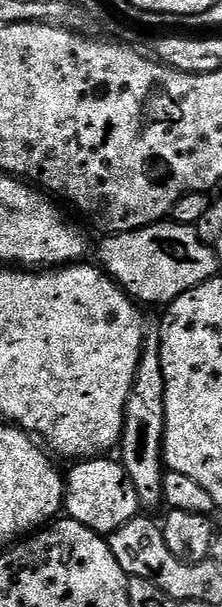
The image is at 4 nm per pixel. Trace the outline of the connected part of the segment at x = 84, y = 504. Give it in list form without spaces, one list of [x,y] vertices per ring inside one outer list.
[[[105,456],[77,461],[73,465],[76,467],[67,471],[64,484],[63,513],[101,536],[110,535],[122,528],[122,524],[137,517],[142,510],[130,476],[119,461],[112,460]]]

